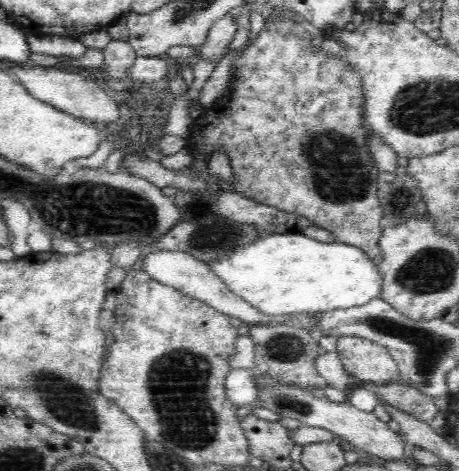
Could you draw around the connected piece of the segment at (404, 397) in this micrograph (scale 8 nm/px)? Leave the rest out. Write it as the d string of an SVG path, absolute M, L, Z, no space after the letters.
M401 380L384 385L366 384L367 390L376 394L379 401L385 401L404 413L408 413L420 421L429 422L438 415L438 406L432 397L418 391L414 386L407 386Z

